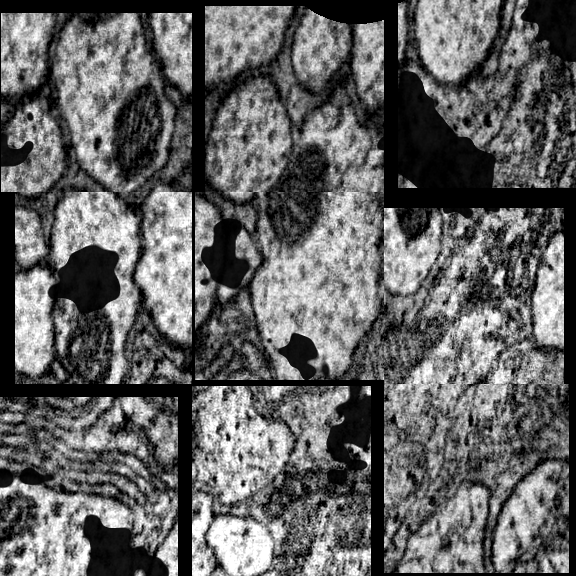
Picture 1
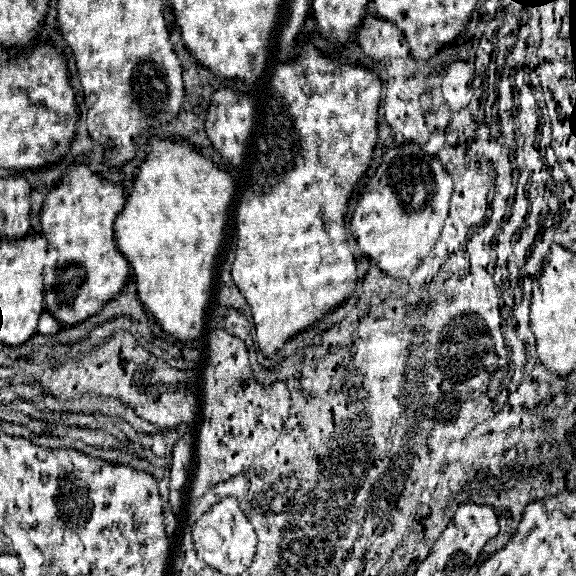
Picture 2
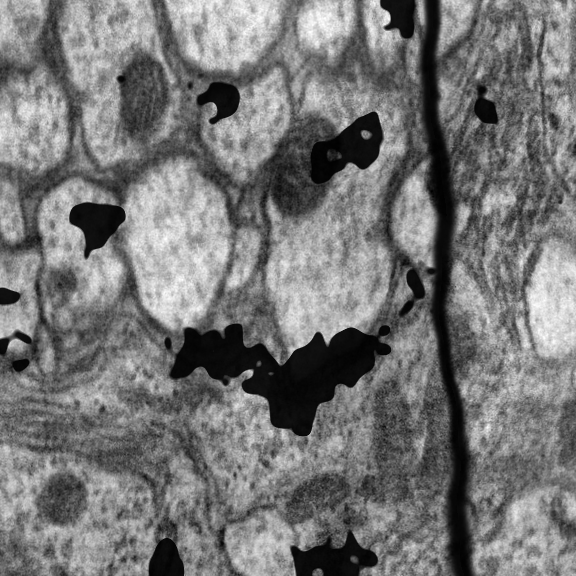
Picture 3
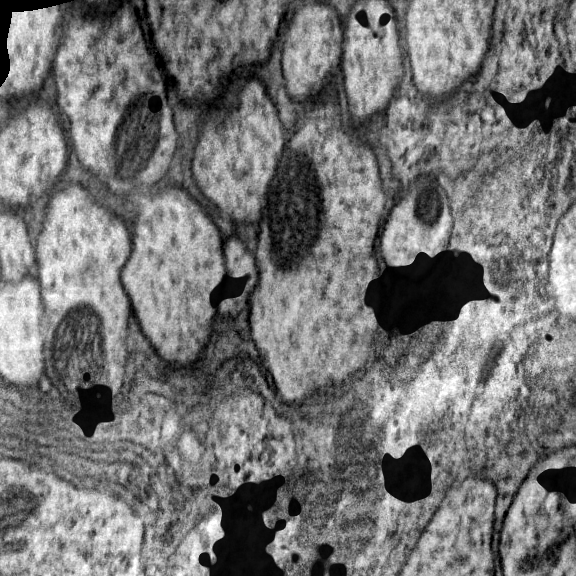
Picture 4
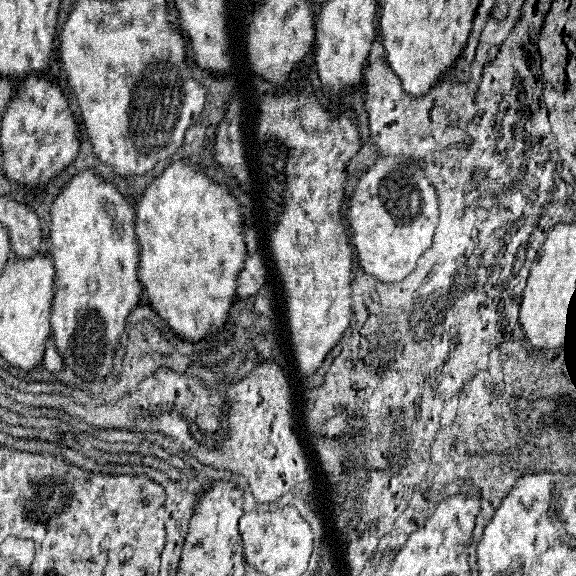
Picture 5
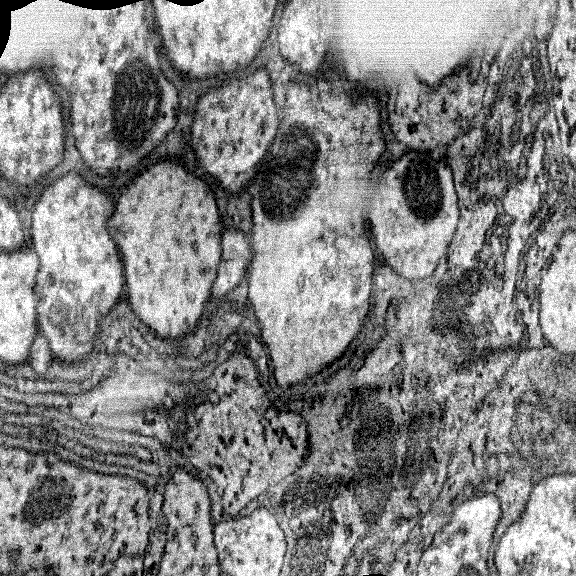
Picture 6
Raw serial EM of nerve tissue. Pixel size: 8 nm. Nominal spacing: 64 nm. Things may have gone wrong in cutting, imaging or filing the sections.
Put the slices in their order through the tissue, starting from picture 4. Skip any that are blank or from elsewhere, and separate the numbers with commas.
4, 1, 5, 6, 3, 2

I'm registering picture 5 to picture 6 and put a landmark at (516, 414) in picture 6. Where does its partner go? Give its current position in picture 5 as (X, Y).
(492, 418)

